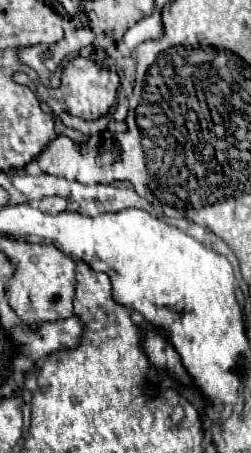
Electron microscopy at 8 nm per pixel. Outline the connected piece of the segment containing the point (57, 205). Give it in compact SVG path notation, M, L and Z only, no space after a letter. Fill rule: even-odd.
M46 196L38 202L38 208L48 214L60 214L66 210L66 200L60 196Z

